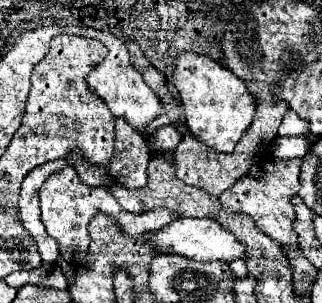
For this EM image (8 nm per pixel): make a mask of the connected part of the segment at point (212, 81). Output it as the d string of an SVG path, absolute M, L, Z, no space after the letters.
M182 53L176 59L172 83L178 91L180 103L184 105L184 117L190 133L216 151L232 153L244 131L250 127L256 109L244 81L206 55Z

